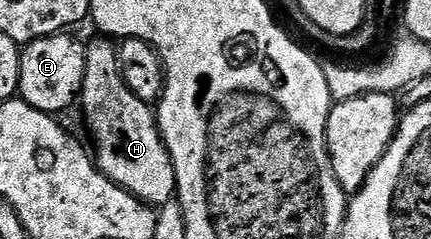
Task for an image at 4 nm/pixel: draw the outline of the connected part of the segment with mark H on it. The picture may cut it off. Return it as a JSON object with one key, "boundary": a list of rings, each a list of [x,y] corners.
{"boundary":[[[109,40],[101,41],[105,42],[88,43],[85,75],[79,95],[79,107],[85,113],[85,122],[97,145],[96,161],[115,184],[130,190],[150,206],[160,208],[166,202],[174,201],[177,177],[171,156],[161,139],[161,129],[157,127],[154,107],[139,100],[139,96],[135,96],[123,80],[117,46]]]}

